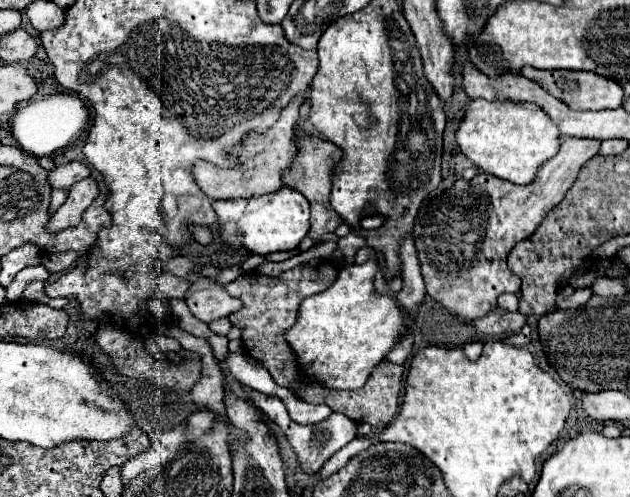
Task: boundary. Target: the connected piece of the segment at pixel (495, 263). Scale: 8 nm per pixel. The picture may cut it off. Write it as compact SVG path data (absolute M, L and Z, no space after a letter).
M560 135L560 151L538 169L530 185L520 187L510 181L502 181L490 173L478 173L470 181L458 179L448 191L426 199L416 215L412 237L422 265L422 277L428 295L460 317L478 319L496 309L498 295L518 293L520 279L506 265L508 251L518 241L530 237L536 231L538 223L548 215L550 207L554 207L562 199L562 195L566 195L566 191L572 187L582 165L598 155L600 143L602 143L600 139L586 139L586 137L578 139L578 137Z

